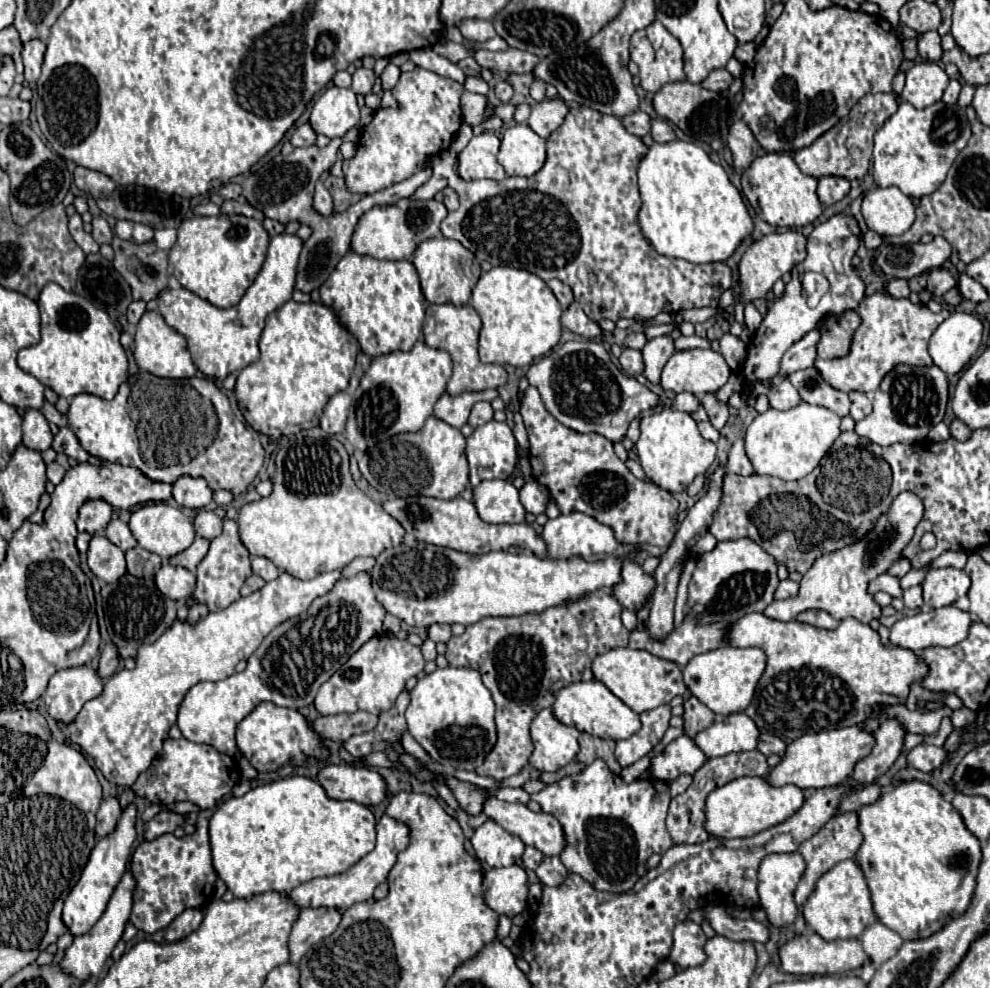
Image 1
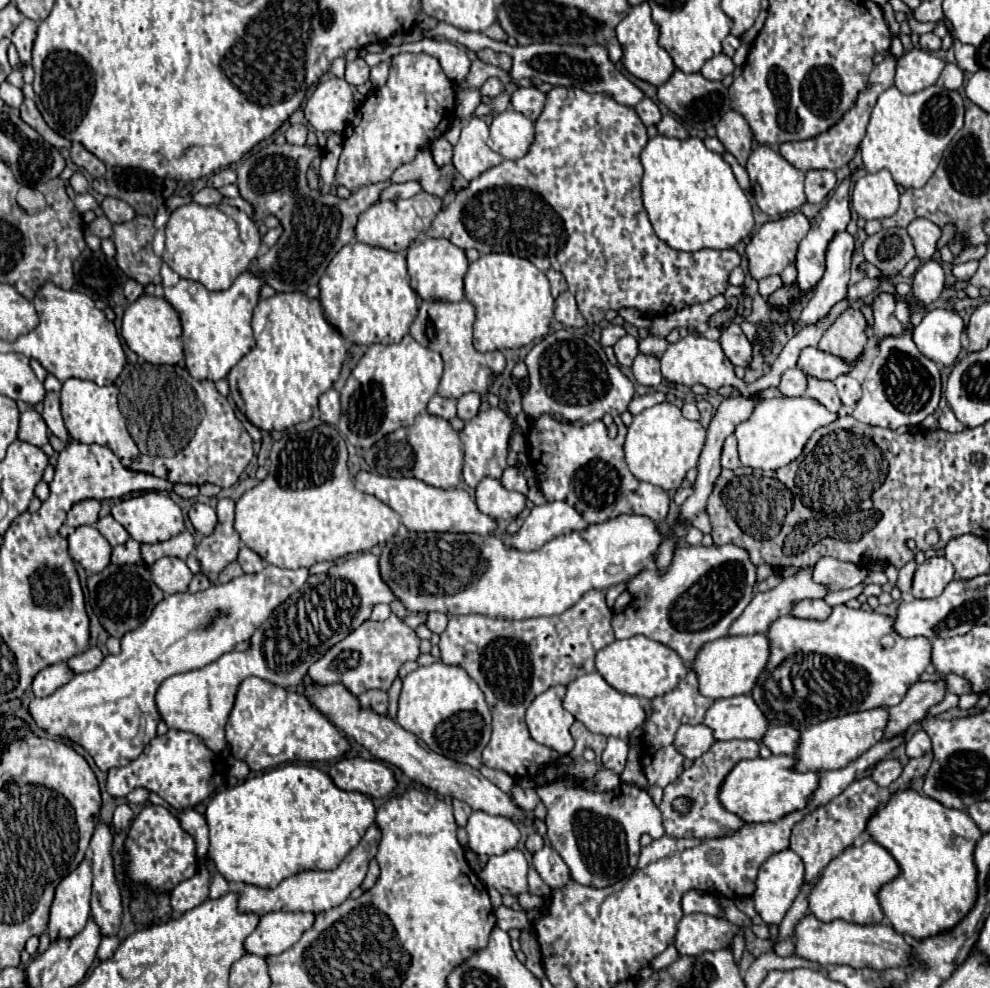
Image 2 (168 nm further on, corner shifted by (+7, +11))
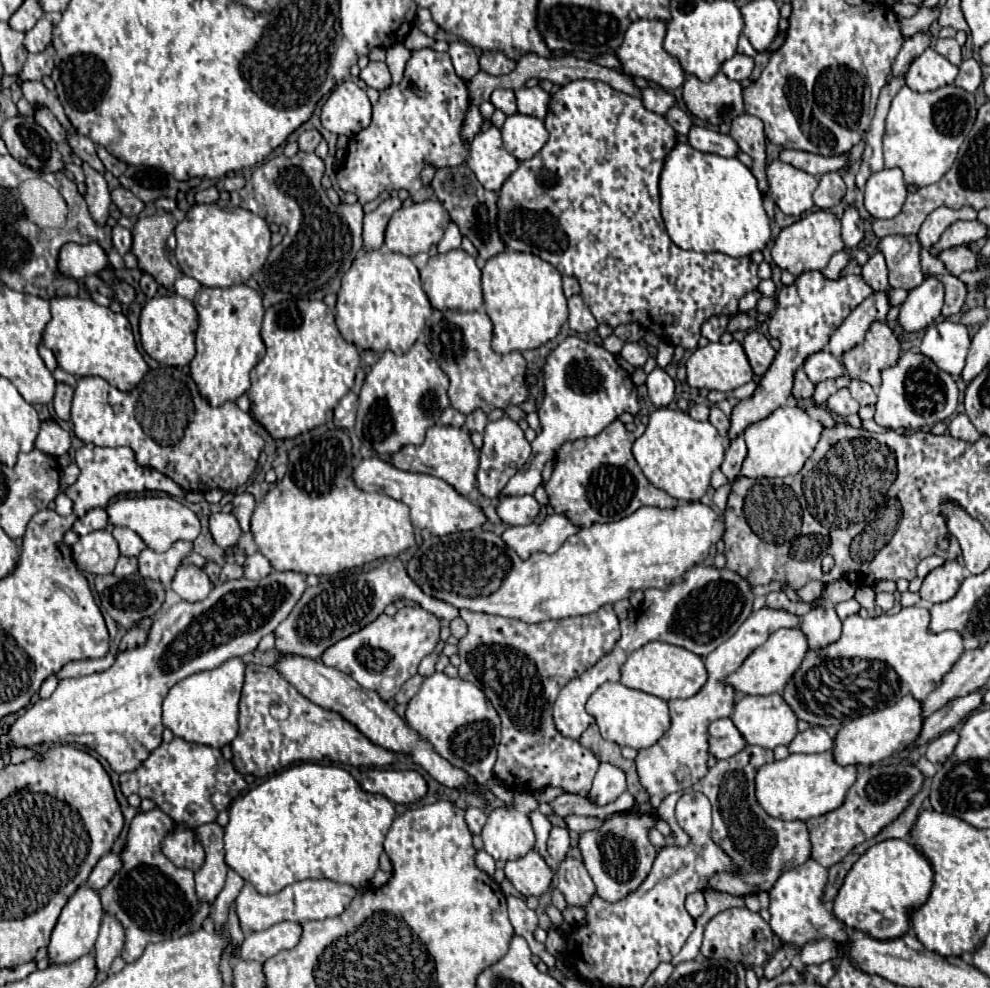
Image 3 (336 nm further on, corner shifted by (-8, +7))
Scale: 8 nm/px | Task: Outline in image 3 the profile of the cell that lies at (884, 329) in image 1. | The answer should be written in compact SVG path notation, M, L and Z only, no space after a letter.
M827 349L817 351L815 355L809 355L803 369L813 383L819 383L825 379L837 379L845 375L843 363L835 355L831 355Z

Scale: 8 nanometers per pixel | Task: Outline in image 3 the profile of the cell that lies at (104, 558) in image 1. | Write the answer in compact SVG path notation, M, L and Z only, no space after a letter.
M93 531L73 545L73 559L83 573L109 575L119 559L119 545L109 531Z

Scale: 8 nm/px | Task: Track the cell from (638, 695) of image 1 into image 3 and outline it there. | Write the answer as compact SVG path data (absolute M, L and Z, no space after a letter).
M649 641L637 651L633 651L627 661L621 665L621 679L625 687L661 697L665 701L671 699L687 699L693 697L707 681L707 671L703 665L703 659L683 647L661 643L661 641Z

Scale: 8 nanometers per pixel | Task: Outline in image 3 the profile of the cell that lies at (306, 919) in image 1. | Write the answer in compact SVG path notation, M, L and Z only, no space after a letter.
M291 921L277 923L259 933L251 933L245 937L241 945L241 959L253 959L253 961L265 963L279 951L295 947L295 943L299 943L301 939L301 933L303 933L303 927Z

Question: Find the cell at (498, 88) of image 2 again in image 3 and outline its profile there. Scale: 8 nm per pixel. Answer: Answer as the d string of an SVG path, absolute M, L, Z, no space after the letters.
M495 89L491 95L491 103L501 109L505 115L517 113L517 103L515 103L515 91L513 89Z

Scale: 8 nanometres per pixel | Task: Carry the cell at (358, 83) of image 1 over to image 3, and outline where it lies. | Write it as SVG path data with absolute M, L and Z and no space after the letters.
M371 61L365 69L361 69L359 79L363 79L369 87L373 87L377 91L383 91L391 85L391 75L389 75L389 69L385 63L373 63Z

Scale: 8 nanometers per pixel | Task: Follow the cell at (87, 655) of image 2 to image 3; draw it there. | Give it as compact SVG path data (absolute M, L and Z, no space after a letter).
M107 653L107 655L101 657L101 659L81 659L81 661L71 661L71 663L67 663L67 665L57 673L57 677L59 677L59 679L65 679L65 677L93 675L93 673L105 671L105 669L111 667L113 663L115 663L115 655L111 655L111 653Z

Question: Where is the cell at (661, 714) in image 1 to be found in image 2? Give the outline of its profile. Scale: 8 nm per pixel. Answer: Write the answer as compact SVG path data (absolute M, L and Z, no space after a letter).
M610 737L608 745L606 745L604 753L602 753L604 769L610 769L614 773L622 773L624 763L626 763L626 755L628 755L628 743L624 739Z

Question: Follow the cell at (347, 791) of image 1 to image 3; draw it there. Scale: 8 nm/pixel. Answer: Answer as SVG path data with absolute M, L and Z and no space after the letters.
M367 769L361 773L361 789L385 795L393 803L413 803L425 797L427 783L417 771Z

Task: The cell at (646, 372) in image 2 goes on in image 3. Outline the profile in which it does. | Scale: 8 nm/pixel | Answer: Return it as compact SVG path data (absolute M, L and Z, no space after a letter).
M655 367L647 375L647 387L649 387L649 399L653 401L655 407L667 407L673 401L675 381L667 371Z

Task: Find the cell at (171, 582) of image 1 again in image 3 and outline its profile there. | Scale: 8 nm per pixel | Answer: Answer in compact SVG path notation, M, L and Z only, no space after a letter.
M187 563L187 565L181 565L173 577L173 583L171 583L171 589L185 601L201 601L209 595L211 591L211 581L207 577L207 573L193 565L193 563Z

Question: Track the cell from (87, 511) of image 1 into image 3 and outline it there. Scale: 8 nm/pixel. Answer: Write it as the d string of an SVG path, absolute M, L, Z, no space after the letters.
M91 509L85 517L77 519L73 529L79 533L79 535L87 535L91 531L97 531L97 529L105 529L107 527L107 511L105 509Z

